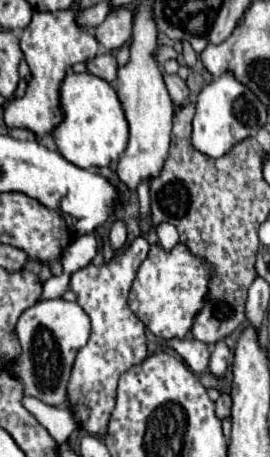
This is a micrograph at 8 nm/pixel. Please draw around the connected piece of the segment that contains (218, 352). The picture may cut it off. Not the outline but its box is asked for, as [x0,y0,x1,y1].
[209,341,231,377]

